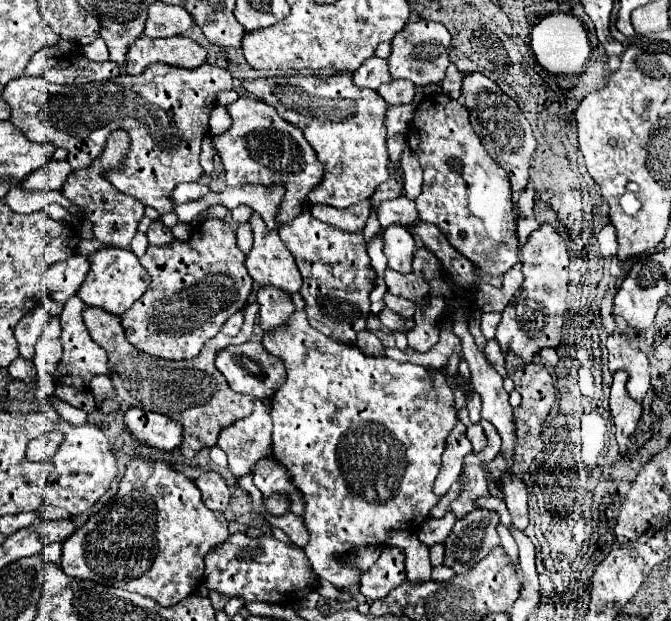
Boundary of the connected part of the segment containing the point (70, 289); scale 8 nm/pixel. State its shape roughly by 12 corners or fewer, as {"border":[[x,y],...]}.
{"border":[[74,254],[52,264],[42,288],[68,302],[84,282],[90,260]]}

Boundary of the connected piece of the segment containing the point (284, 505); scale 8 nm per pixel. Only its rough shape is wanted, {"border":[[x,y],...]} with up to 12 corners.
{"border":[[284,496],[262,498],[270,516],[288,512],[288,500]]}

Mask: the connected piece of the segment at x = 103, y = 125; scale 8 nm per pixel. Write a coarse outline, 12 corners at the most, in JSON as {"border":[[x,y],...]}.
{"border":[[152,64],[60,86],[20,76],[2,98],[34,142],[160,214],[202,176],[202,138],[228,70]]}

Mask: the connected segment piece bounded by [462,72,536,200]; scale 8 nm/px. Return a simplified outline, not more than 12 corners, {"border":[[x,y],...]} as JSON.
{"border":[[480,72],[462,98],[484,148],[526,188],[536,138],[518,104]]}

